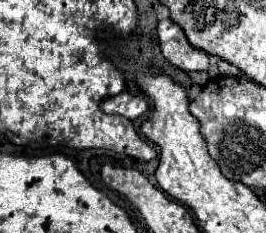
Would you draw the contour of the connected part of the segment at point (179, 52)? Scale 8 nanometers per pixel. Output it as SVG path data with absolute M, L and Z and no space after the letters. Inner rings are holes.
M163 19L159 23L159 41L165 59L177 65L183 71L207 71L211 67L209 55L197 47L193 47L183 29L171 19Z

